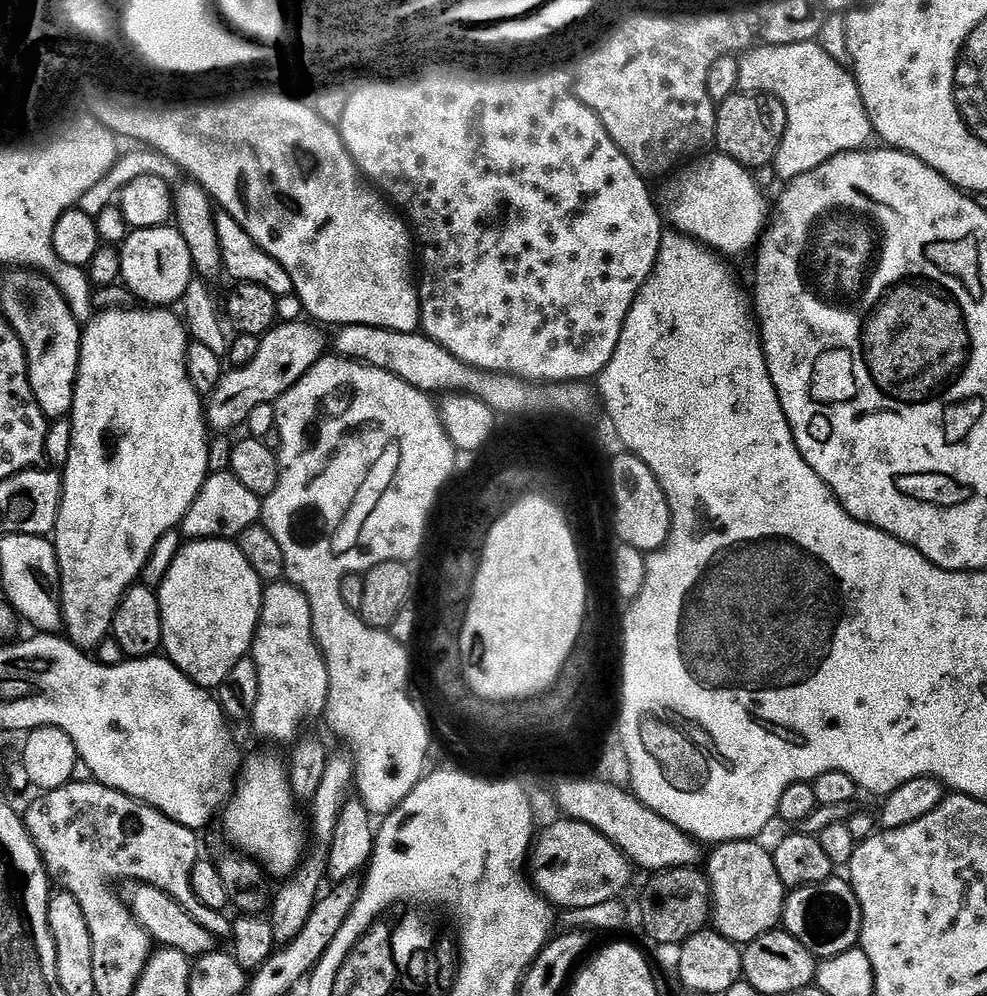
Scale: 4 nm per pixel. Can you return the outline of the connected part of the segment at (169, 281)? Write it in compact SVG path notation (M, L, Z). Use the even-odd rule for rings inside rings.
M176 226L129 231L118 251L120 280L137 301L148 306L168 306L164 304L172 304L175 300L183 301L189 295L192 276L194 277L192 254Z

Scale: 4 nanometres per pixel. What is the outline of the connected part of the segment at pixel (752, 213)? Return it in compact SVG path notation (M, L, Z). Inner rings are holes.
M701 155L696 158L701 160L685 163L675 173L677 176L661 190L660 196L658 192L658 208L675 231L725 257L740 256L759 245L770 220L770 204L764 201L752 177L755 175L749 169L729 156L715 155Z

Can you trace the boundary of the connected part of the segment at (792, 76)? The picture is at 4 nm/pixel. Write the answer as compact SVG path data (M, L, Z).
M817 41L792 43L790 45L760 47L739 57L739 87L745 92L771 94L786 106L786 130L780 143L780 149L774 161L774 169L784 182L796 176L806 174L822 166L839 152L854 152L865 147L868 139L873 139L872 123L866 106L862 102L860 87L856 78L847 67L839 64L824 50Z

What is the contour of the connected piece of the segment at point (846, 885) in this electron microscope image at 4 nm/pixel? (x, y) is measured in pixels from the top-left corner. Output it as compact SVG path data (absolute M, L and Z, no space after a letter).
M833 878L814 886L791 889L784 902L782 928L798 938L817 961L829 960L857 947L862 930L862 910L851 883L844 878Z

